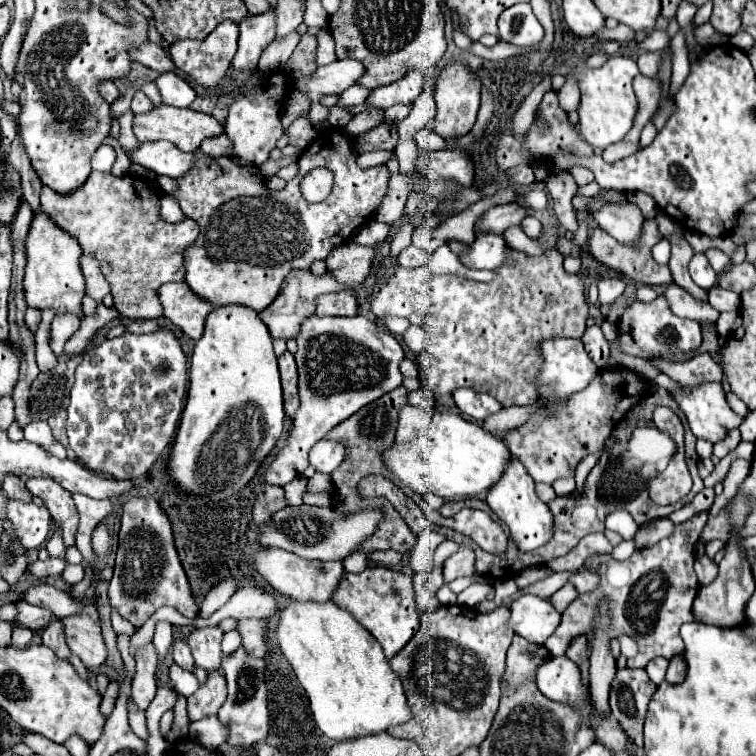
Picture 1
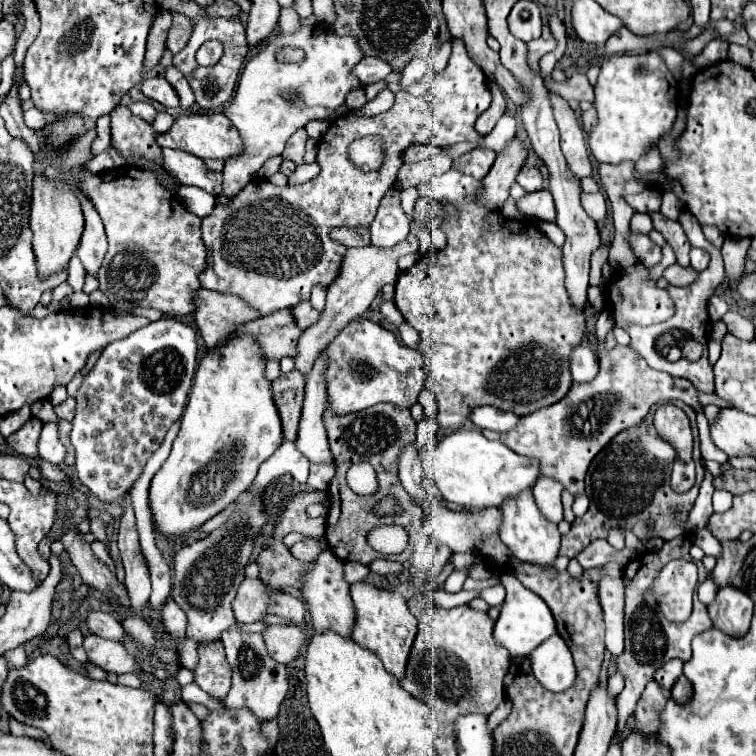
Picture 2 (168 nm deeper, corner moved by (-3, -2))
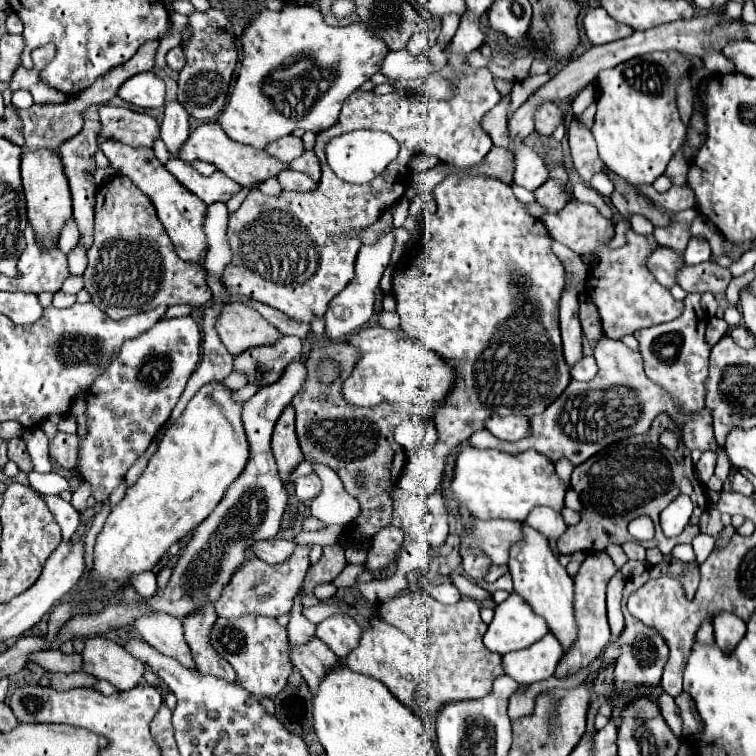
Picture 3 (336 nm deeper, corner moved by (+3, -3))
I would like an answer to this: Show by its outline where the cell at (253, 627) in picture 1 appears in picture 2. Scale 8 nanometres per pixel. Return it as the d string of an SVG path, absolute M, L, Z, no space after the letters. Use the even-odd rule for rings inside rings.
M270 625L264 631L264 641L268 647L268 655L278 663L288 665L302 655L308 635L306 635L306 629L298 625L292 625L292 627Z

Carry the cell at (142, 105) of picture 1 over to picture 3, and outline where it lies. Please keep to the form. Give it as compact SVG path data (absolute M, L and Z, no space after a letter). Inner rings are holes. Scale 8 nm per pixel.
M100 106L100 124L104 138L118 138L120 142L132 146L152 146L154 138L160 134L158 122L150 114L142 114L122 106Z

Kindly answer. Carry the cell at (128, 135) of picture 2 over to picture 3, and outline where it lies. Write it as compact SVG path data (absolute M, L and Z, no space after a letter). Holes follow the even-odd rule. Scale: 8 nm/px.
M104 138L104 142L100 144L100 150L106 154L112 168L118 174L128 176L152 200L160 222L164 224L170 240L174 242L174 246L178 250L178 256L198 262L200 252L206 246L206 234L202 230L202 218L206 214L206 204L202 200L198 200L194 194L190 194L180 182L176 182L176 178L154 156L152 148L144 148L144 146L134 148L130 144L124 144L124 142L118 142L112 138Z

